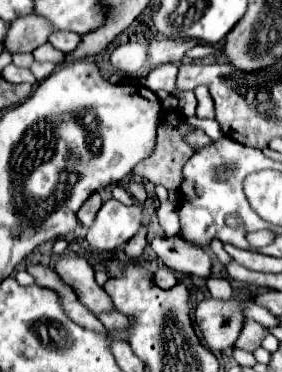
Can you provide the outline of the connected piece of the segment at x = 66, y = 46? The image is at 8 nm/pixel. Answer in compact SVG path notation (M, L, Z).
M55 30L55 32L51 32L51 36L49 36L49 42L57 48L57 50L61 50L61 52L71 52L77 44L79 44L79 40L81 40L81 36L79 34L75 34L75 32L61 32L61 30Z

